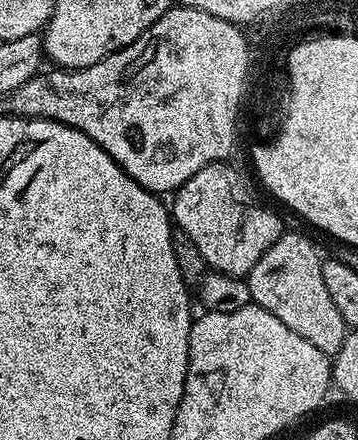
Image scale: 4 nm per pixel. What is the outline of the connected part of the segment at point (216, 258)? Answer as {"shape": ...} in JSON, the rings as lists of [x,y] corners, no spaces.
{"shape":[[[230,161],[209,163],[204,165],[204,169],[192,173],[192,177],[188,177],[188,181],[184,181],[184,185],[173,192],[172,219],[177,230],[188,236],[199,249],[207,268],[220,275],[245,277],[249,275],[252,265],[256,265],[256,261],[260,261],[260,257],[264,257],[270,246],[283,235],[284,226],[282,227],[276,212],[254,203],[254,195],[250,192],[245,177],[232,164]]]}

